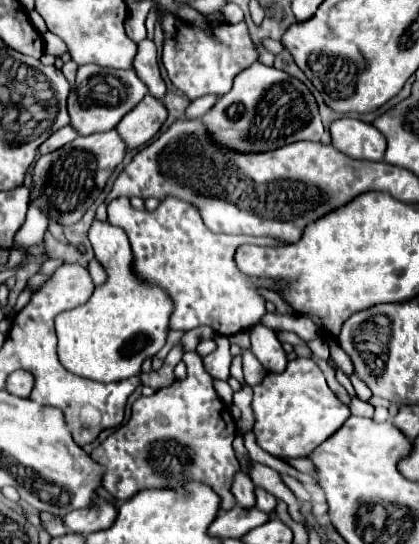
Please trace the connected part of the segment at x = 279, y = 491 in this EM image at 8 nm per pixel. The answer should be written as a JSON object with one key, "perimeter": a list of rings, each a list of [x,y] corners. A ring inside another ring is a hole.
{"perimeter":[[[249,459],[249,477],[251,477],[251,481],[253,481],[257,487],[263,487],[263,489],[267,489],[271,495],[275,495],[277,499],[285,501],[287,507],[289,507],[289,515],[291,515],[295,521],[303,523],[303,515],[301,515],[301,511],[299,511],[297,499],[295,499],[295,495],[289,491],[289,487],[283,485],[283,481],[281,481],[281,477],[279,477],[277,471],[273,471],[271,467],[265,467],[265,465],[255,463],[255,461]]]}

